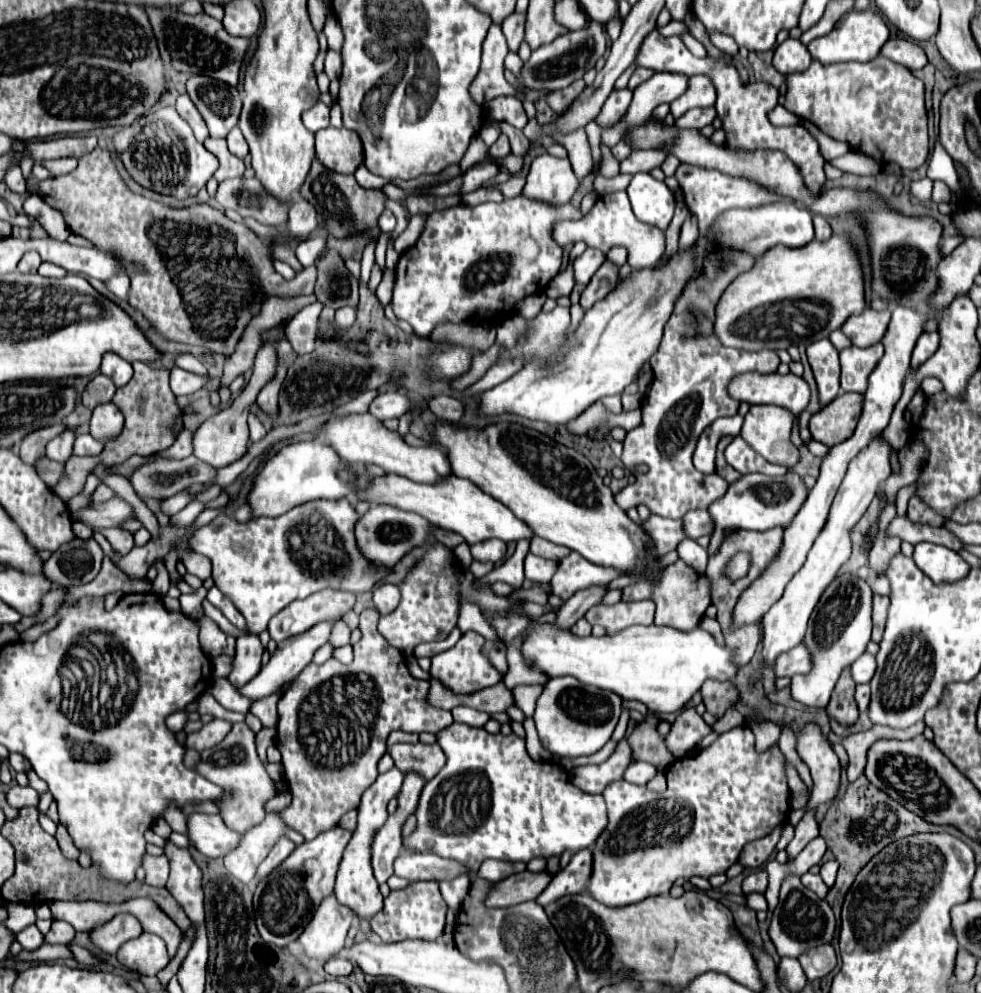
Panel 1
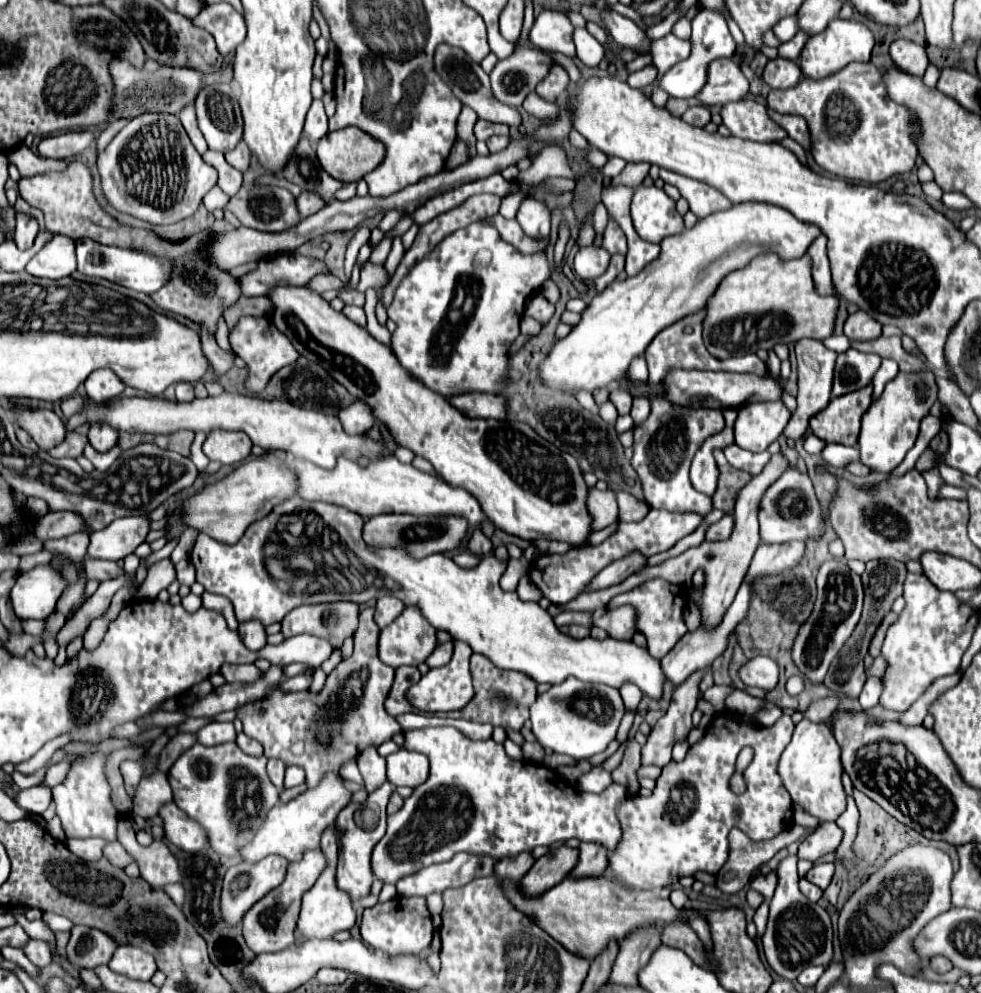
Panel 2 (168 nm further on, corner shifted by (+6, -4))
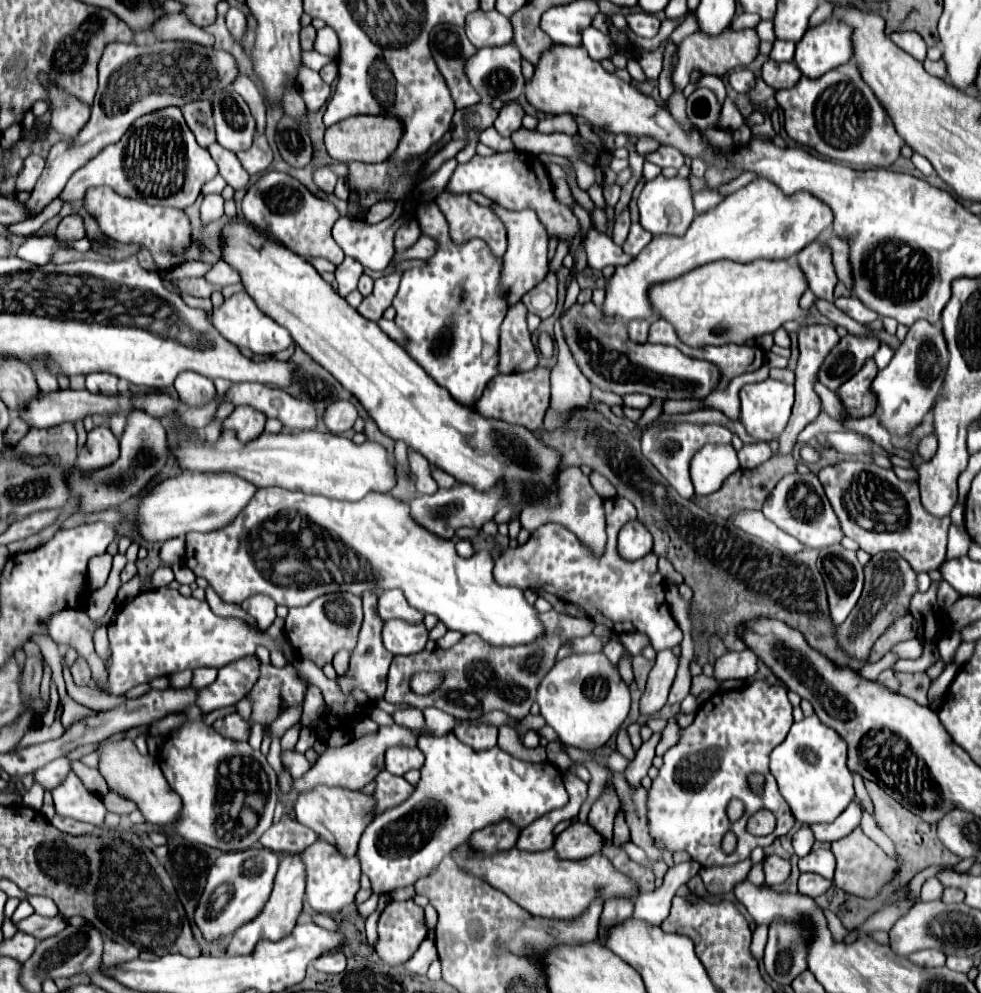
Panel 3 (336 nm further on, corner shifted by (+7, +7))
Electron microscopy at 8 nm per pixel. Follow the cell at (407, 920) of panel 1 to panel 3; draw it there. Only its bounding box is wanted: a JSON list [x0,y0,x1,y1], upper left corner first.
[376,899,426,965]

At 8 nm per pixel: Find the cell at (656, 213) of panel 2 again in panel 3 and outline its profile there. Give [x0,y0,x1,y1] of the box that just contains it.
[638,175,694,235]

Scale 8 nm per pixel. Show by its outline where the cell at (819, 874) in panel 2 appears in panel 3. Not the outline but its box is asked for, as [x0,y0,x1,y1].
[798,849,834,879]

